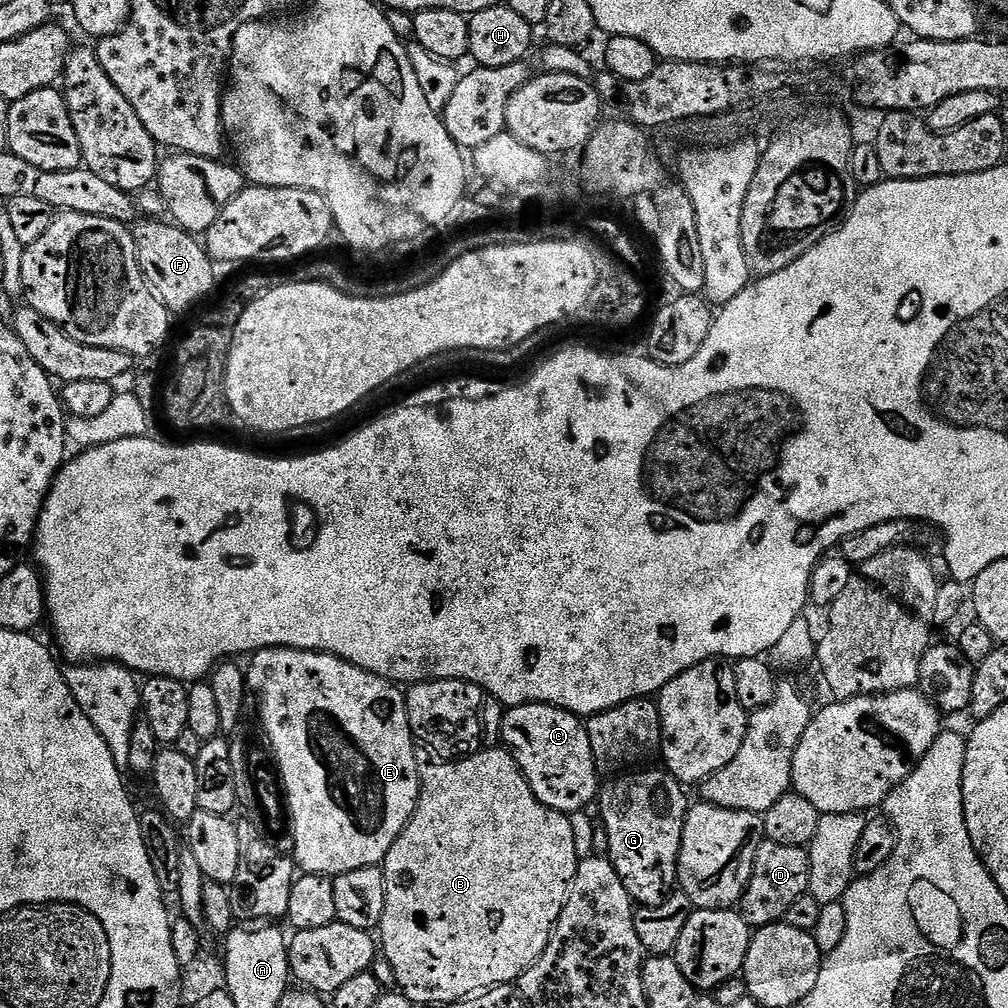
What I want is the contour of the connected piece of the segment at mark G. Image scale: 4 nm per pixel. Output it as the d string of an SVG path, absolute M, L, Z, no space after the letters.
M632 770L627 774L617 775L603 785L598 793L600 820L603 832L608 839L606 859L612 863L611 871L621 879L632 902L644 910L652 910L664 900L668 887L677 883L678 854L682 846L682 830L688 817L690 799L685 785L669 776L667 771L648 772L652 770Z

